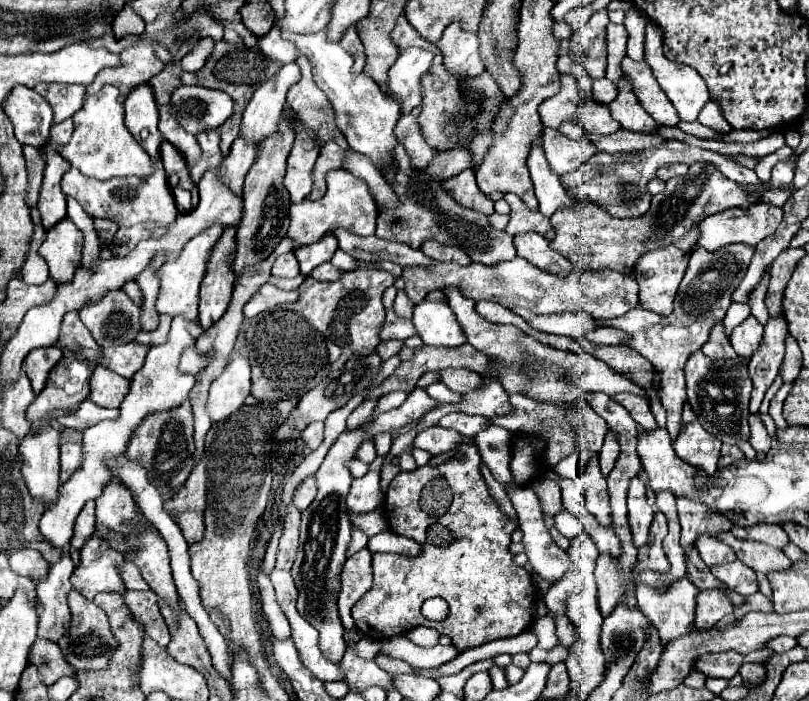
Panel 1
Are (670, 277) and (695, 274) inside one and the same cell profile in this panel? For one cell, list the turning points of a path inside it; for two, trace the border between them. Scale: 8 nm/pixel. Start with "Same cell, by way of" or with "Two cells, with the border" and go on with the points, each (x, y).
Two cells, with the border (639, 306), (663, 316), (671, 315), (671, 312), (674, 312), (675, 298), (688, 268), (691, 252)

